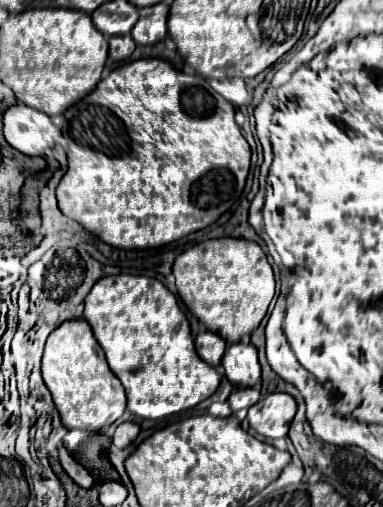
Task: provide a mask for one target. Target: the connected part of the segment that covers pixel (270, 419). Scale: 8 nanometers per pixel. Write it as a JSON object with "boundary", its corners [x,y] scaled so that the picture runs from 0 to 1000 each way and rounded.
{"boundary":[[[713,773],[650,805],[650,840],[692,864],[744,864],[770,821],[770,789],[755,777]]]}

